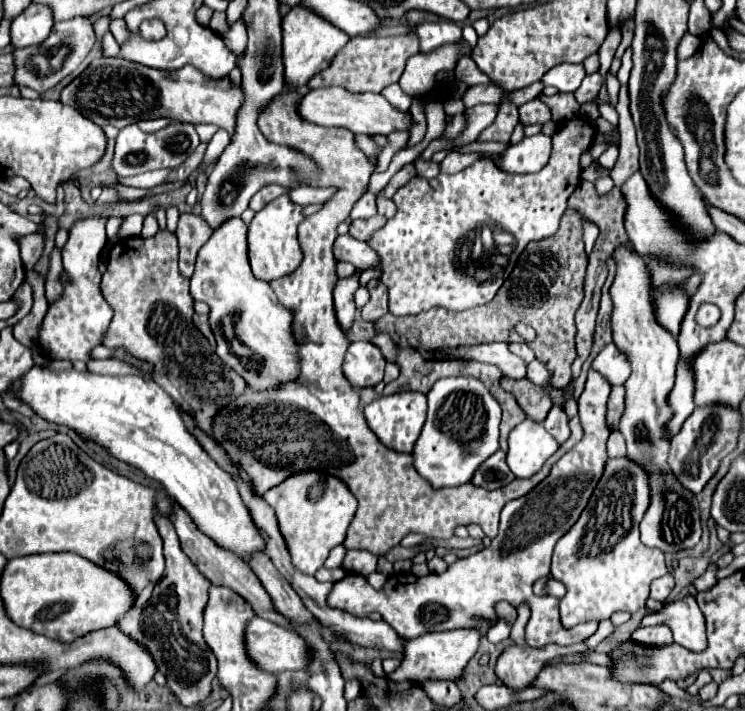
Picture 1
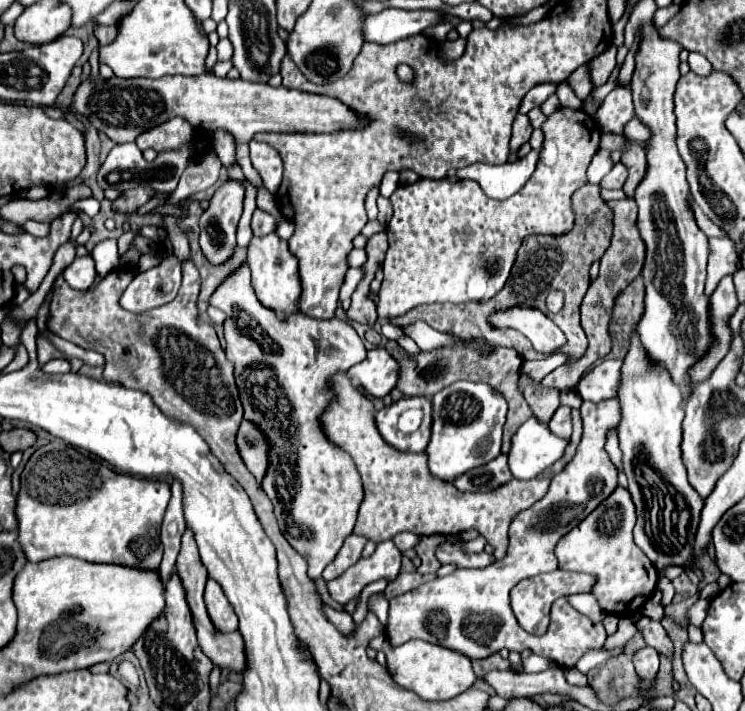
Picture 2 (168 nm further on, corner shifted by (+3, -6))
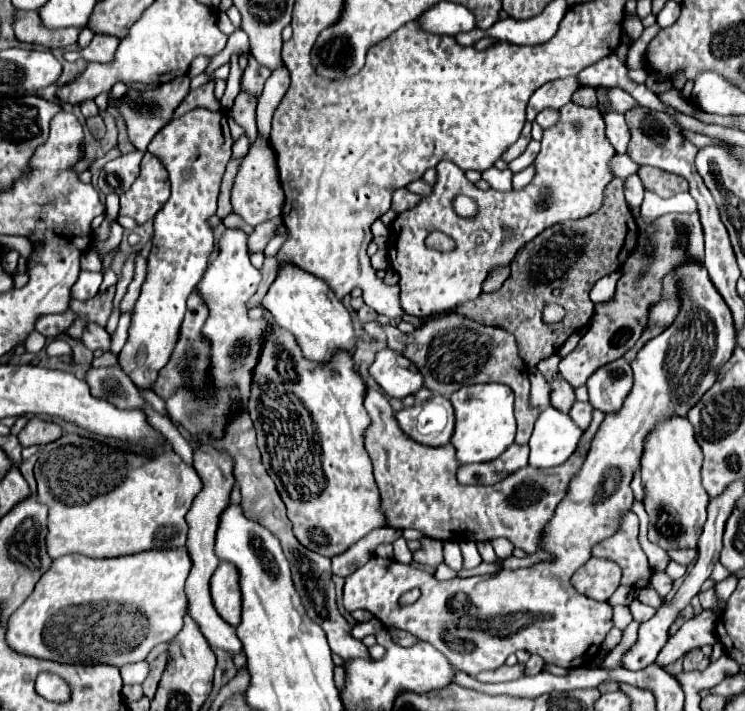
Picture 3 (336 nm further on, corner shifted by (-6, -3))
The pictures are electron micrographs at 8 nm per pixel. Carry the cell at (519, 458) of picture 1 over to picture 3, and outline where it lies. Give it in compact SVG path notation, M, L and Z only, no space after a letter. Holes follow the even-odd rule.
M546 407L536 419L534 433L530 437L528 465L536 469L548 469L562 465L574 451L582 437L582 431L570 421L568 415Z

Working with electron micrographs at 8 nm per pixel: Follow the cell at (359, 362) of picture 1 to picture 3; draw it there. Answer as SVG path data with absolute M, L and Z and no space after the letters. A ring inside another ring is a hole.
M392 349L376 353L376 361L370 365L370 375L388 397L402 399L414 395L422 387L422 375L412 361Z

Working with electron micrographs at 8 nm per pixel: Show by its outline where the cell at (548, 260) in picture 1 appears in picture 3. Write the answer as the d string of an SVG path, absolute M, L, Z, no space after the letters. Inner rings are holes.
M612 179L612 181L606 185L606 189L604 189L604 205L602 205L596 213L592 213L590 217L586 217L586 219L582 219L582 221L566 221L566 223L562 223L562 225L554 225L554 227L542 231L538 237L534 237L534 241L526 243L526 245L516 253L516 257L514 257L514 261L512 261L512 273L510 273L510 277L506 279L506 283L504 283L498 291L494 291L494 293L482 293L482 297L478 297L478 299L474 299L474 301L460 303L460 305L456 305L456 307L452 307L452 309L448 309L448 311L436 313L434 317L442 317L442 315L446 315L446 313L450 313L450 311L456 309L462 317L472 319L472 321L476 321L476 323L482 323L482 325L498 325L498 327L504 327L504 329L508 329L508 331L514 331L512 335L516 337L516 343L518 343L518 349L520 349L520 357L528 363L530 369L534 369L534 367L538 365L538 361L542 361L542 359L554 355L554 353L558 351L558 347L564 345L564 341L566 341L574 331L578 331L578 329L582 329L582 327L588 325L588 321L590 321L590 317L592 317L592 313L594 313L594 303L592 303L590 297L588 297L592 285L594 285L600 277L604 277L604 275L608 275L608 273L612 273L612 271L618 271L618 269L622 267L622 261L626 259L626 253L630 253L630 249L636 245L636 239L638 239L638 225L636 225L636 221L634 221L634 217L632 217L632 211L630 211L630 207L628 207L626 199L624 199L624 193L622 193L622 179ZM556 287L562 289L562 297L554 297L554 295L552 295L552 291L554 291ZM550 303L558 303L558 305L562 305L562 307L566 309L566 315L564 315L564 319L562 319L560 323L548 325L548 323L542 321L542 309L544 309L546 305L550 305Z

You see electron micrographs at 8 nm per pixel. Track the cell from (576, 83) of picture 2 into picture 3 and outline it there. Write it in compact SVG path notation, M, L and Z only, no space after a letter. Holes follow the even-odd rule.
M582 87L578 89L574 95L572 95L572 101L578 103L578 105L590 105L590 107L596 107L596 89L592 87Z

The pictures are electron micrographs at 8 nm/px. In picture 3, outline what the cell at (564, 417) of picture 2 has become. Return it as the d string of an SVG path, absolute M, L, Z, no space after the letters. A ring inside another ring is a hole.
M576 401L574 407L570 409L570 419L584 431L590 425L590 417L592 417L592 405L590 403L580 403Z

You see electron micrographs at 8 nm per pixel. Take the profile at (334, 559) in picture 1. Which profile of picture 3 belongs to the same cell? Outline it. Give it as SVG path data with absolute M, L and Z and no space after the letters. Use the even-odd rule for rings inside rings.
M392 527L372 529L358 543L354 543L342 555L338 555L338 557L332 559L332 571L336 575L340 575L340 577L348 577L358 567L362 567L370 557L374 557L374 549L380 543L394 543L400 535L402 535L402 531L400 529L392 529Z

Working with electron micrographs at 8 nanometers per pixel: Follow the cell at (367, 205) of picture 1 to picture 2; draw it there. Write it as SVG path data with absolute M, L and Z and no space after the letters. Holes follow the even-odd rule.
M389 171L386 172L383 180L380 184L380 194L383 197L390 198L400 184L400 177L398 172Z

